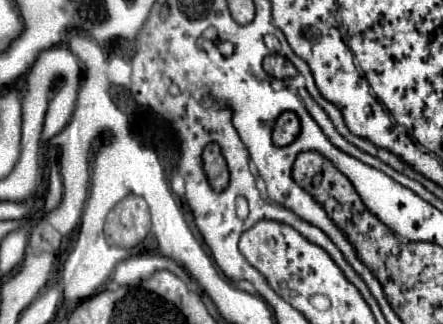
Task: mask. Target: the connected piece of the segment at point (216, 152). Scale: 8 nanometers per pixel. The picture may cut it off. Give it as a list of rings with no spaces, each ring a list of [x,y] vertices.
[[[209,144],[203,150],[203,170],[207,174],[207,180],[215,192],[221,192],[229,184],[229,170],[225,164],[225,158],[221,156],[221,150],[217,144]]]

